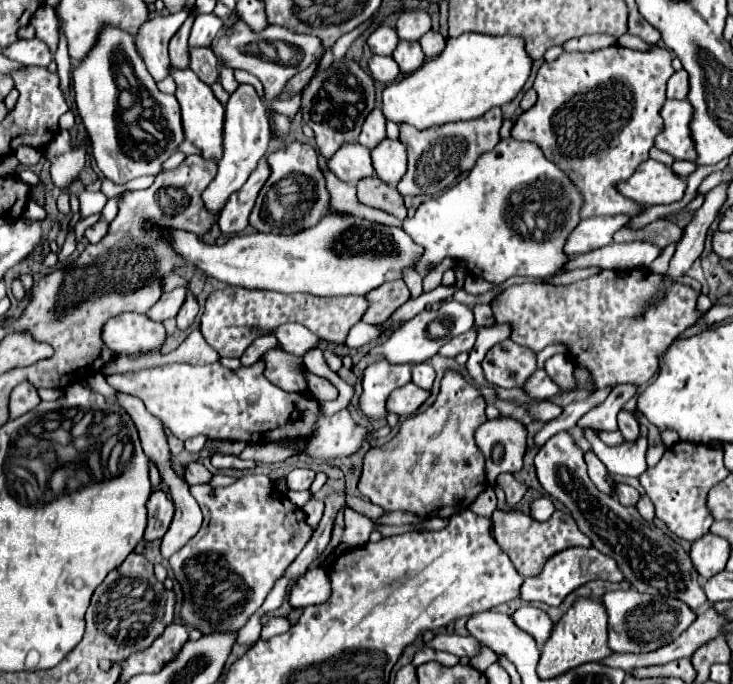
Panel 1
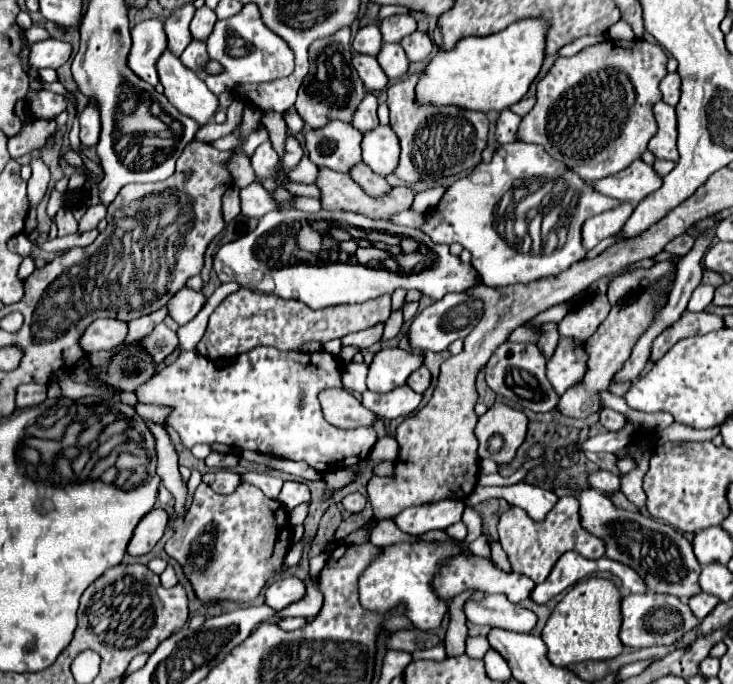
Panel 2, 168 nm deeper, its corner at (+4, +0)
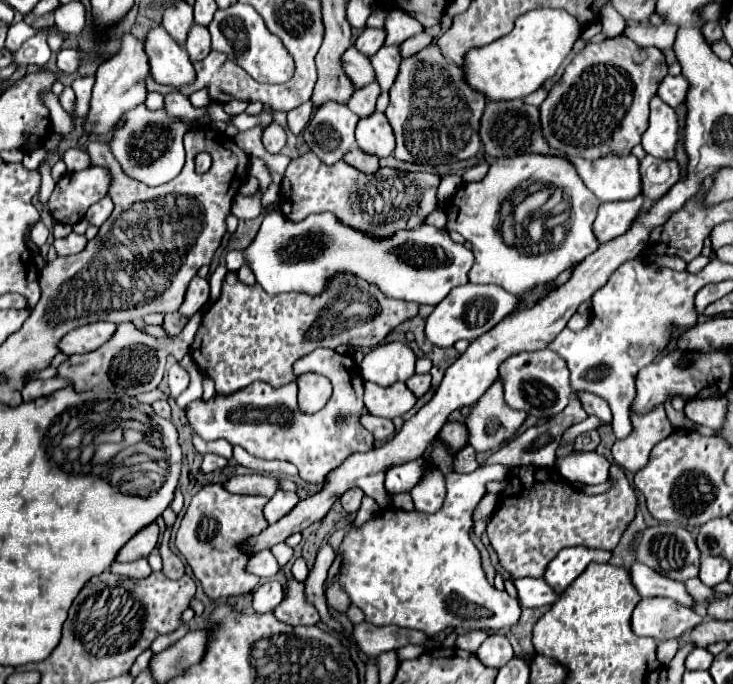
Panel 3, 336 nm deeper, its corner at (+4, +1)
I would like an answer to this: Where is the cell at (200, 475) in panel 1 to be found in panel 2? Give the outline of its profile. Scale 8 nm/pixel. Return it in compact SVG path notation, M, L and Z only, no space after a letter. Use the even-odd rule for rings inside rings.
M216 470L202 476L202 482L208 484L218 494L230 494L240 484L240 476L232 470Z

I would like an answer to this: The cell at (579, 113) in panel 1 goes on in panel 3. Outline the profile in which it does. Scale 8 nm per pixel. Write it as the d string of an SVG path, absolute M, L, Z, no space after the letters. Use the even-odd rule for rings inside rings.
M626 35L586 45L540 105L544 137L550 147L574 157L600 159L608 153L630 155L648 127L648 103L666 75L664 53L656 47L638 47Z

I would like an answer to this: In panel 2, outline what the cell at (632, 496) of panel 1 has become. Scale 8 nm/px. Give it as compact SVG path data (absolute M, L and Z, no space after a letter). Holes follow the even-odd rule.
M598 470L594 474L590 474L590 486L600 490L600 492L620 492L620 476L612 474L612 472L606 472L606 470Z

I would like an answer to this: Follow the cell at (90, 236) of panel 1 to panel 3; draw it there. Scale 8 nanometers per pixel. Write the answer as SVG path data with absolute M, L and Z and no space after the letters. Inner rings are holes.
M70 233L68 237L64 237L64 239L56 239L54 241L54 249L56 249L56 253L60 255L60 257L66 257L66 255L76 255L76 253L80 253L84 247L86 247L86 237L84 235L78 235L78 233Z

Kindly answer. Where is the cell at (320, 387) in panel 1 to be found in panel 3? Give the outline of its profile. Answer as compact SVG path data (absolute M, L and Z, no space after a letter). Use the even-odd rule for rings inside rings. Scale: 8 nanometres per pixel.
M370 413L362 415L360 423L364 423L364 427L366 427L366 429L376 437L376 439L382 439L382 441L386 441L388 437L392 437L392 435L396 433L394 423L392 423L390 419L376 417L376 415L370 415Z

